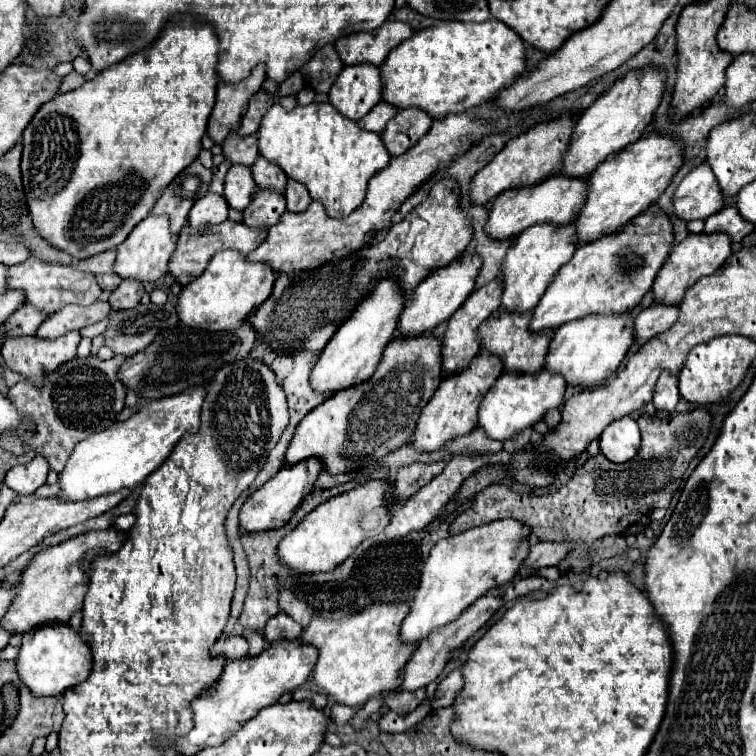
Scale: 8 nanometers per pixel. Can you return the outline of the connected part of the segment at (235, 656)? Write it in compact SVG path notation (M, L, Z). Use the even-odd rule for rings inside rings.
M222 634L218 640L216 640L216 644L214 644L214 648L212 648L212 652L214 654L224 654L226 656L226 660L242 660L242 658L246 658L248 656L248 640L242 636L242 634Z

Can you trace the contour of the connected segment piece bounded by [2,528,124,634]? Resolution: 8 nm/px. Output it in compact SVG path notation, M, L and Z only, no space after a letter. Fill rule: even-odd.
M106 528L84 532L64 540L58 546L38 552L30 566L24 570L20 584L16 584L18 596L2 618L2 626L12 634L24 634L42 626L44 622L68 622L70 616L82 608L82 600L88 590L88 568L92 566L92 560L96 560L96 556L116 552L120 544L124 544L124 532Z

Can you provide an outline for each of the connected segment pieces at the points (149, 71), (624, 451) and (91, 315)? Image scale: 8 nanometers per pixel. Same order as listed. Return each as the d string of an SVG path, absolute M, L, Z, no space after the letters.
M180 16L176 20L172 20L172 24L166 24L166 28L162 30L164 34L146 50L128 56L126 60L110 66L108 70L96 74L94 80L84 82L84 86L54 96L50 102L46 102L36 116L32 118L32 122L28 124L28 128L22 134L22 144L24 144L24 152L22 152L22 184L24 184L24 194L28 200L28 214L32 216L32 224L34 230L54 248L68 252L72 258L76 260L84 260L88 256L96 256L100 252L106 252L108 248L116 248L120 242L126 240L126 236L132 232L132 228L144 220L152 206L156 204L156 200L160 198L162 190L166 188L168 182L172 182L188 164L192 164L198 158L200 152L200 140L206 134L206 124L208 124L208 116L212 112L214 106L214 96L216 96L216 84L218 84L218 74L216 74L216 64L218 64L218 38L212 30L212 26L208 26L206 22L200 26L200 22L194 22L194 18L190 16Z
M632 416L612 422L600 436L600 452L610 462L628 462L640 448L640 428Z
M98 300L90 306L70 304L64 310L60 310L58 314L44 320L44 324L40 324L40 328L36 330L34 336L38 336L38 338L56 338L56 336L62 336L64 332L82 330L90 324L96 324L96 322L104 320L110 314L110 310L112 308L108 306L108 302L98 302Z

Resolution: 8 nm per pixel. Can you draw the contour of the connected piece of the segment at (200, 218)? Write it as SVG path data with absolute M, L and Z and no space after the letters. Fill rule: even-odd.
M208 192L200 200L196 200L196 204L192 206L188 224L192 228L204 228L204 226L222 224L226 218L228 218L228 204L226 204L224 196Z

